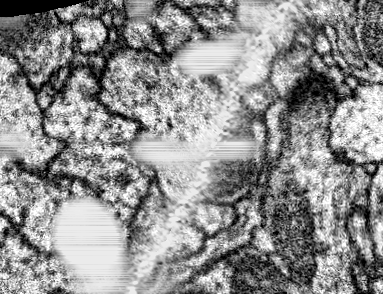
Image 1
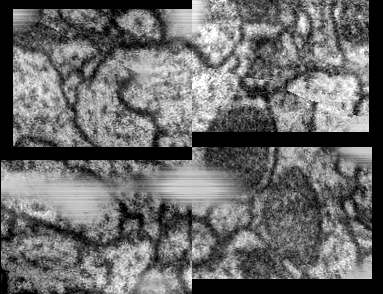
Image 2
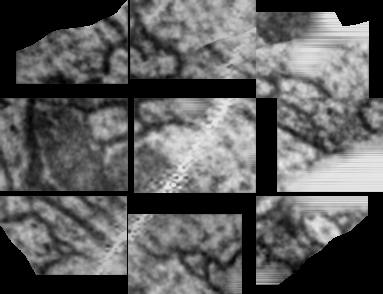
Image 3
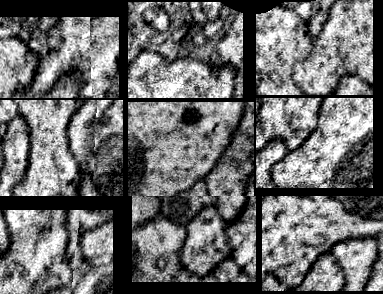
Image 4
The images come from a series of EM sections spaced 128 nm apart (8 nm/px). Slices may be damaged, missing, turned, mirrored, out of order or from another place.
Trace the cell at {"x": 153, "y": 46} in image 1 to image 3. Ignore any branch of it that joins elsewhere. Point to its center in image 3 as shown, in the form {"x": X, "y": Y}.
{"x": 319, "y": 228}

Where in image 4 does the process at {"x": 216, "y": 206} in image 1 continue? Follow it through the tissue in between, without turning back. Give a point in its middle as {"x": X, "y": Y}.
{"x": 107, "y": 242}

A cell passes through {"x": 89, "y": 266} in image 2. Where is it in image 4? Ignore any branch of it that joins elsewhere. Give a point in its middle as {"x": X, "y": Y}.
{"x": 285, "y": 233}

